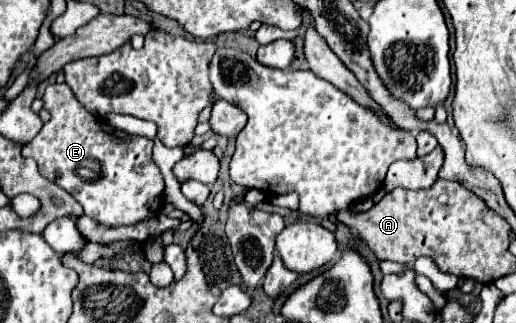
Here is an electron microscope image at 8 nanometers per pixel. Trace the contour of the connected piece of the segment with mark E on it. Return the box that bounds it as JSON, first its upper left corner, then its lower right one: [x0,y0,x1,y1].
[21,84,163,228]

